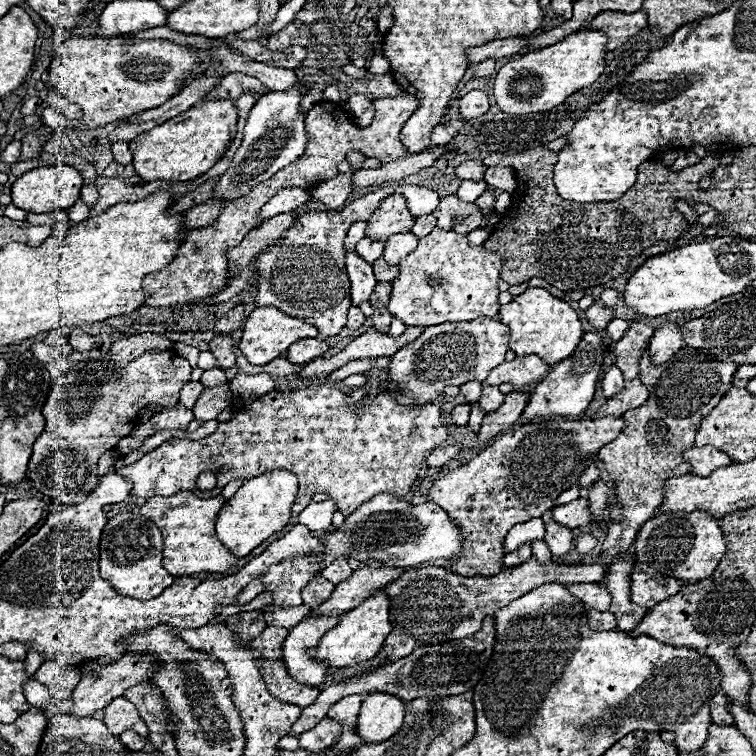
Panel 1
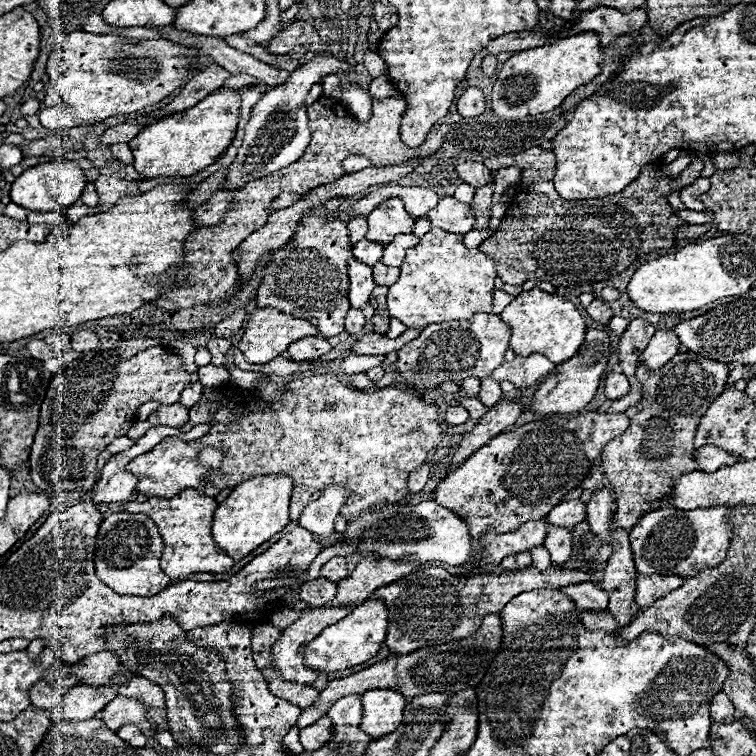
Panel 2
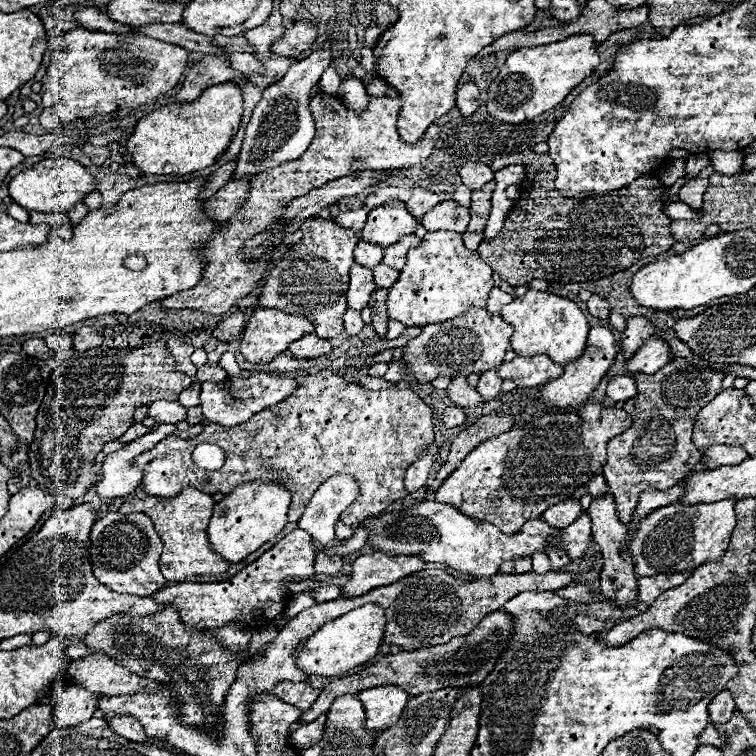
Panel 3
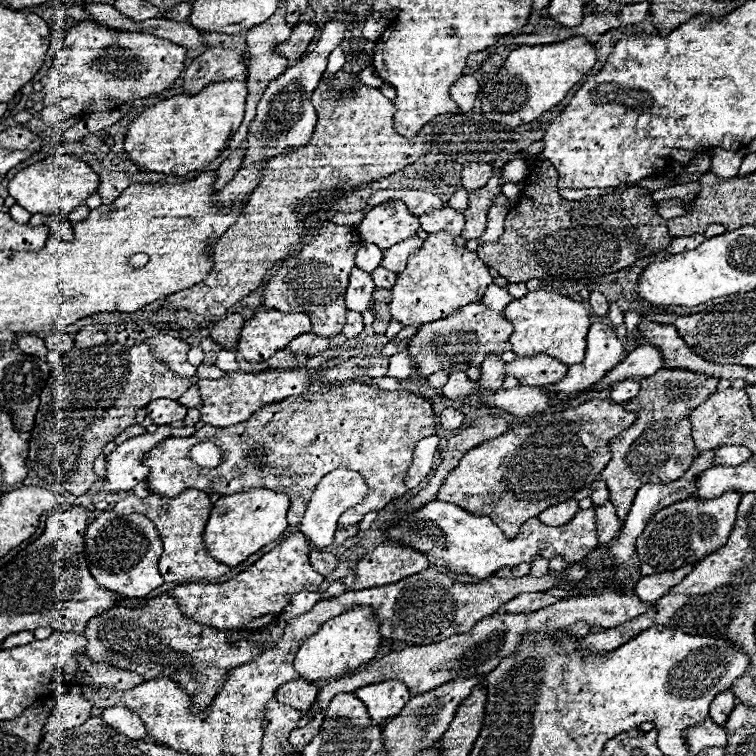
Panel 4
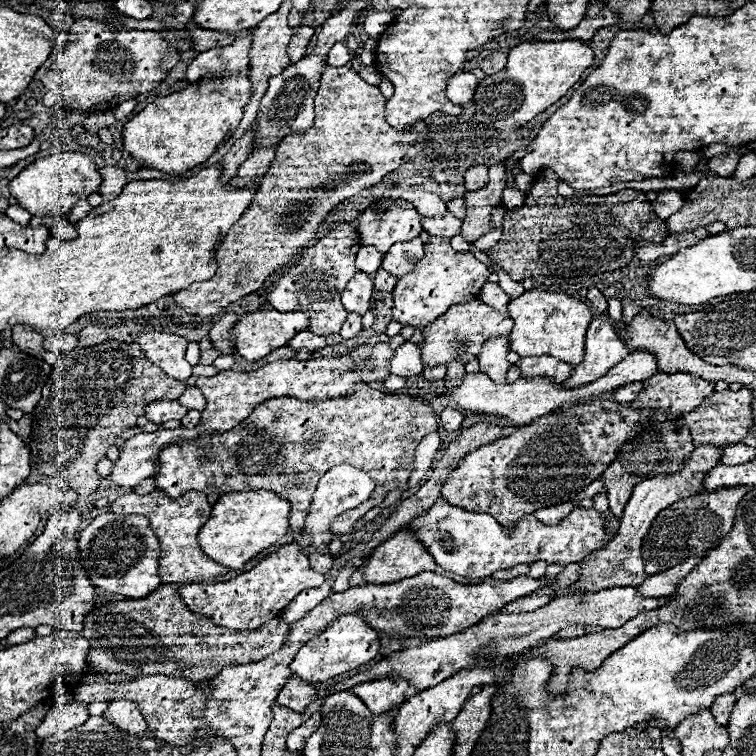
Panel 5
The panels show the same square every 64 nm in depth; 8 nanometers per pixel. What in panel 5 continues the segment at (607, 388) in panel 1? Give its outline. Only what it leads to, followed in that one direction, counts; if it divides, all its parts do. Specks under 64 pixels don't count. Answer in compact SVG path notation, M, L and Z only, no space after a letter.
M638 382L636 384L624 384L624 386L616 388L614 400L616 402L632 402L632 400L636 400L640 390L642 390L642 384L638 384Z

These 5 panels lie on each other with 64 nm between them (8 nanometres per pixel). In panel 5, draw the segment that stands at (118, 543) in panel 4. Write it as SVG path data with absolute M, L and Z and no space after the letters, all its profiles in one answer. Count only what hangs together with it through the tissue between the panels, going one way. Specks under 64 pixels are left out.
M114 512L100 514L80 532L78 548L92 584L100 590L126 598L144 598L162 584L158 578L160 542L144 516L122 516Z

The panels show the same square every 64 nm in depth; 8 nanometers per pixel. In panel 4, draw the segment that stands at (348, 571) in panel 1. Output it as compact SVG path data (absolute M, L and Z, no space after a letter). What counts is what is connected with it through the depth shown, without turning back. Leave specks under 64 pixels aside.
M314 550L310 554L310 562L312 562L312 566L314 566L316 572L320 572L322 576L328 576L328 574L332 574L336 570L338 556L334 556L330 552L318 552L318 550Z

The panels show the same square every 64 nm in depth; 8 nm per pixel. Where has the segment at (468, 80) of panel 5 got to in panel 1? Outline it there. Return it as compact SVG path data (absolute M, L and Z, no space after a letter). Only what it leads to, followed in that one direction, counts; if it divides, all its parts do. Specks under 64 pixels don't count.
M472 90L466 96L460 98L460 114L470 120L470 118L478 118L482 114L486 114L490 110L490 102L488 96L482 90Z

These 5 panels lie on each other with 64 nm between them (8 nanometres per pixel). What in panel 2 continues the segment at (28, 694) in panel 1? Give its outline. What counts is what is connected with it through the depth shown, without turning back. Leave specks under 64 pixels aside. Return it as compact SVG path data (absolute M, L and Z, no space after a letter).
M45 682L35 683L29 690L29 698L32 705L43 709L53 708L63 700L62 694Z

